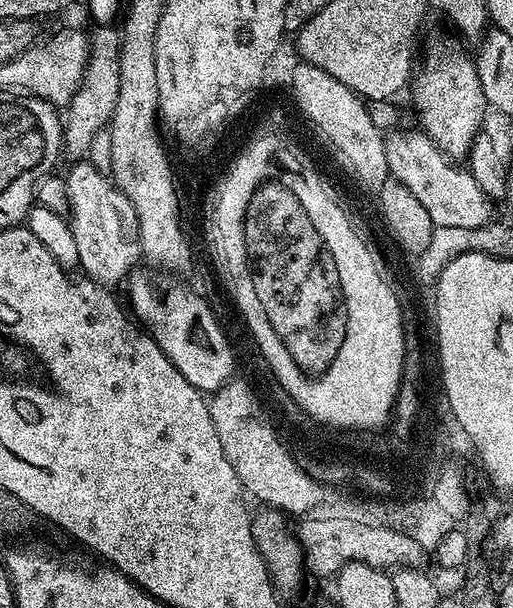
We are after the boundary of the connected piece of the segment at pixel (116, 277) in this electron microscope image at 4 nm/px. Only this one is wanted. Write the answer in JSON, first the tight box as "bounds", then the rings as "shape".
{"bounds":[65,162,142,286],"shape":[[[74,162],[69,165],[70,173],[65,173],[67,194],[70,199],[70,213],[72,219],[69,221],[70,228],[76,238],[77,253],[79,254],[79,265],[81,270],[86,272],[89,279],[96,281],[103,286],[115,286],[127,279],[139,267],[138,260],[142,256],[142,243],[140,242],[140,230],[136,218],[136,206],[124,193],[109,175],[96,170],[96,166],[89,162]]]}

